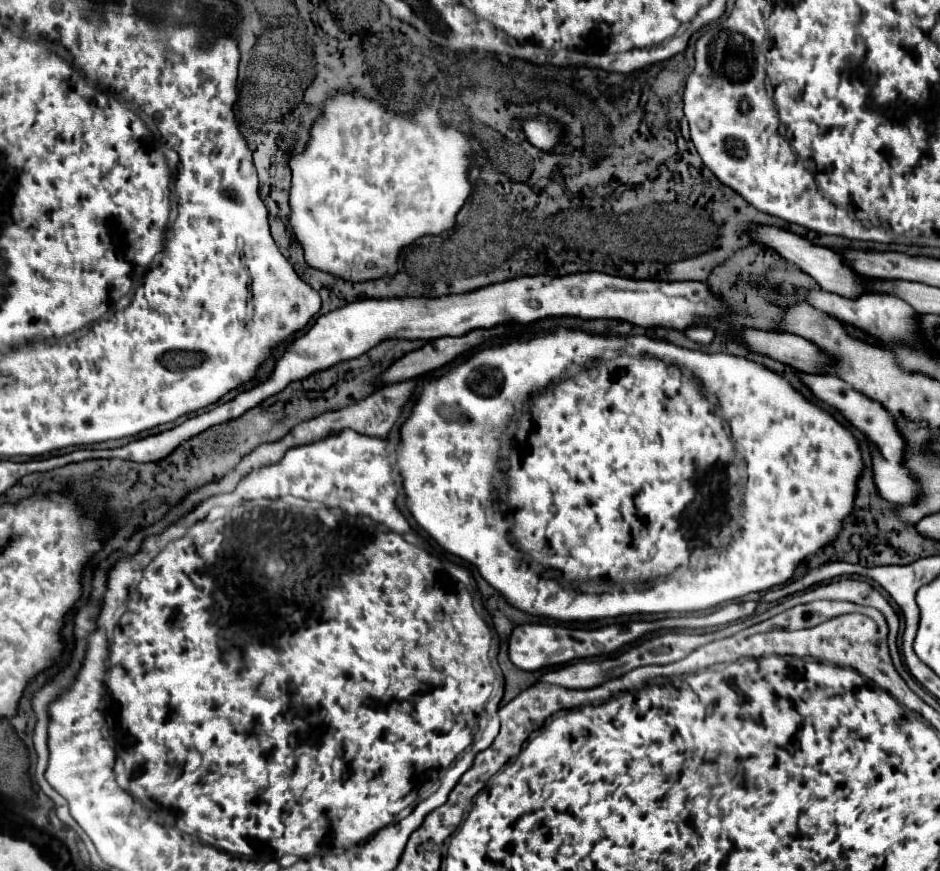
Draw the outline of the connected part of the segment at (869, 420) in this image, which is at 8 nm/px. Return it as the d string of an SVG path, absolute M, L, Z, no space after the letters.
M801 375L801 379L813 391L813 395L817 399L839 409L853 427L857 427L859 431L863 431L869 437L869 441L873 443L873 449L875 449L873 475L875 475L875 485L877 485L881 497L891 503L911 503L911 499L915 499L915 491L919 491L919 487L915 487L915 479L911 479L911 475L907 475L907 467L903 467L903 447L907 447L907 443L903 443L903 435L899 435L899 431L895 431L895 419L891 419L891 411L887 411L881 403L867 399L867 395L847 387L847 383L843 383L837 377Z

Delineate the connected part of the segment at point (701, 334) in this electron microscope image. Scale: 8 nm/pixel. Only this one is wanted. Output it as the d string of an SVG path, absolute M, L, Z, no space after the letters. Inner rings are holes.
M691 327L691 329L685 331L685 335L689 339L693 339L693 341L697 341L697 343L705 343L707 345L713 339L713 329L709 329L709 327Z

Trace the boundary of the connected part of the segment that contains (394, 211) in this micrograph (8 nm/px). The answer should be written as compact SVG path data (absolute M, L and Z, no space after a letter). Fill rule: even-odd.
M355 89L329 95L323 113L309 131L309 141L303 151L293 153L289 161L293 173L289 189L289 227L303 247L307 265L353 283L395 275L395 259L399 259L399 251L407 247L407 243L415 243L415 239L424 235L441 235L455 225L455 215L471 195L469 139L471 135L445 125L432 105L418 103L414 112L399 114Z

